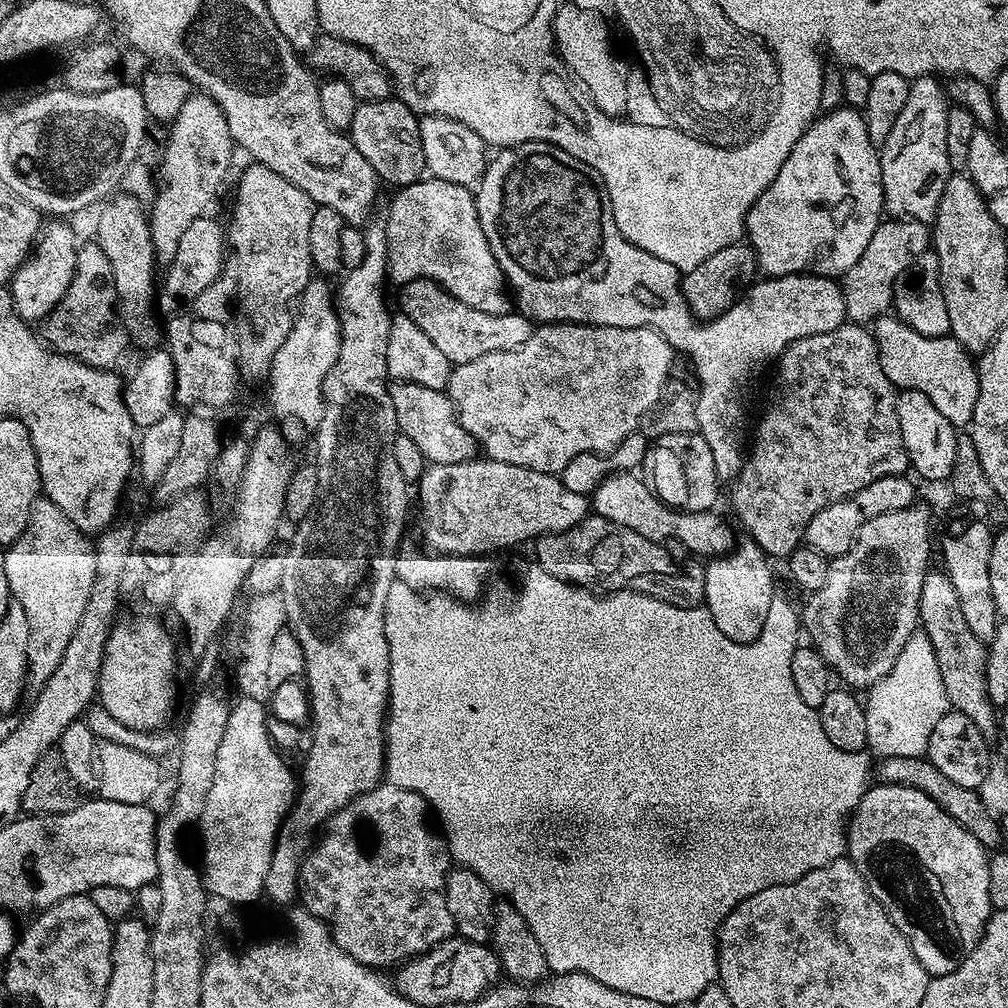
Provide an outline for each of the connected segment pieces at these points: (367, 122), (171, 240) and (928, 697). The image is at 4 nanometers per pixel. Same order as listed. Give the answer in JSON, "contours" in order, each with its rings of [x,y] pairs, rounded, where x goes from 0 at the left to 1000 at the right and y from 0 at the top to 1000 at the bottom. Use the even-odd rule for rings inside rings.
{"contours":[[[[392,97],[362,99],[354,102],[347,128],[347,138],[355,145],[355,153],[371,165],[374,176],[385,183],[410,183],[422,174],[417,121],[412,111]]],[[[188,93],[181,101],[181,109],[177,109],[177,117],[171,120],[166,131],[167,140],[163,143],[163,156],[159,159],[159,179],[157,175],[157,186],[153,190],[155,196],[151,200],[151,212],[149,208],[146,217],[151,246],[159,264],[173,260],[177,239],[188,225],[188,220],[207,209],[210,197],[217,192],[226,175],[232,150],[224,115],[212,97],[201,93]]],[[[916,625],[905,628],[885,664],[860,684],[856,699],[862,747],[865,745],[869,752],[907,752],[920,747],[923,727],[931,712],[942,705],[942,699],[938,681],[935,681],[935,668],[931,666],[931,653],[927,653],[927,641],[923,641],[923,633]]]]}

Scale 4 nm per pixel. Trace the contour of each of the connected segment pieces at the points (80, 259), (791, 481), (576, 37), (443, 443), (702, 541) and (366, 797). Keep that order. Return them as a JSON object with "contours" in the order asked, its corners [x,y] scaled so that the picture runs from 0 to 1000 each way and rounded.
{"contours":[[[[80,241],[75,247],[75,267],[69,288],[58,304],[42,318],[42,336],[53,349],[71,353],[90,365],[114,366],[125,342],[123,322],[117,316],[115,285],[111,279],[109,260],[101,252],[98,242]]],[[[838,319],[833,324],[823,327],[819,331],[804,331],[804,335],[792,335],[792,339],[785,341],[773,355],[770,365],[770,390],[758,409],[758,414],[750,421],[750,434],[744,437],[744,447],[729,476],[725,477],[726,504],[739,524],[741,531],[756,545],[763,554],[782,553],[789,544],[795,543],[800,522],[804,522],[804,514],[812,510],[812,506],[819,506],[827,498],[846,492],[851,486],[863,482],[863,478],[871,478],[871,474],[880,472],[895,472],[902,467],[901,447],[895,438],[895,423],[891,423],[891,407],[889,395],[891,387],[879,375],[879,367],[875,367],[875,359],[871,351],[869,334],[856,321]]],[[[563,2],[553,9],[549,39],[552,41],[553,55],[557,63],[563,68],[564,66],[577,81],[584,93],[584,100],[603,115],[611,117],[618,114],[625,98],[623,69],[617,62],[619,60],[611,52],[611,55],[609,54],[609,44],[603,40],[599,28],[585,16],[571,12],[571,6]]],[[[389,377],[385,383],[385,390],[387,391],[387,399],[391,399],[394,426],[403,435],[407,435],[407,438],[412,438],[415,441],[415,446],[419,446],[422,457],[429,460],[453,460],[469,455],[473,451],[472,436],[456,422],[456,417],[452,414],[452,405],[443,388],[436,389],[435,387],[427,387],[427,383],[415,383],[411,379]]],[[[608,467],[587,487],[586,507],[597,514],[613,518],[613,522],[621,522],[621,526],[629,526],[629,530],[637,530],[637,534],[645,534],[652,542],[676,540],[688,551],[697,554],[709,554],[726,547],[726,524],[716,513],[709,512],[709,507],[677,508],[665,504],[655,497],[655,493],[640,477],[639,480],[626,467]]],[[[378,776],[334,806],[325,814],[323,824],[300,855],[296,889],[309,909],[325,918],[331,935],[335,935],[347,950],[381,962],[384,956],[396,957],[426,944],[439,933],[448,932],[452,920],[450,911],[446,911],[446,899],[442,899],[442,871],[446,864],[444,839],[420,792],[407,784]]]]}

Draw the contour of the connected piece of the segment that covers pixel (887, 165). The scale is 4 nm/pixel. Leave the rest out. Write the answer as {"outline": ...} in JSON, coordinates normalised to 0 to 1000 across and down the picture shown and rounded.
{"outline":[[[928,74],[910,75],[901,84],[899,105],[887,121],[887,129],[872,148],[877,186],[877,205],[885,216],[910,218],[924,223],[931,212],[931,200],[935,200],[935,188],[945,174],[942,157],[938,153],[938,113],[941,96]]]}

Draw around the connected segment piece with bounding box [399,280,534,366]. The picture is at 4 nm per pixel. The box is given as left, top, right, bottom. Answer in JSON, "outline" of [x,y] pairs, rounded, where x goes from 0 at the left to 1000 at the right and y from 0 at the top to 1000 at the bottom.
{"outline":[[[408,278],[397,287],[397,302],[400,313],[407,315],[418,325],[442,351],[442,355],[449,363],[470,359],[482,351],[490,351],[498,347],[510,347],[526,335],[530,324],[529,318],[523,313],[517,313],[515,309],[509,308],[502,312],[478,312],[478,308],[470,308],[470,304],[462,304],[462,300],[454,300],[450,292],[443,290],[438,283],[429,278]]]}

